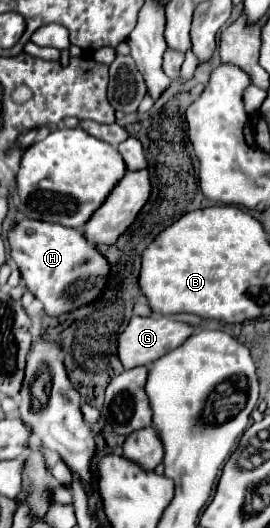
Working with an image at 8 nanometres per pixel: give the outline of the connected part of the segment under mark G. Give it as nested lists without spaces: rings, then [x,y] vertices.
[[[132,316],[126,330],[118,338],[118,354],[126,370],[136,368],[136,366],[148,366],[166,352],[178,348],[184,340],[188,340],[194,332],[194,326],[172,320],[168,316],[154,316],[154,318],[142,318],[142,316]]]

